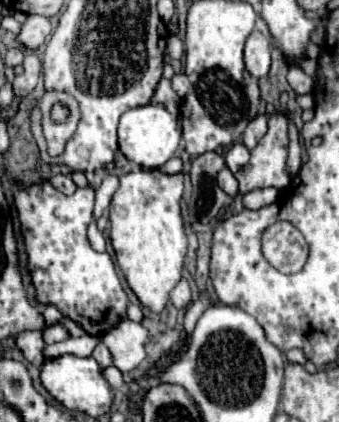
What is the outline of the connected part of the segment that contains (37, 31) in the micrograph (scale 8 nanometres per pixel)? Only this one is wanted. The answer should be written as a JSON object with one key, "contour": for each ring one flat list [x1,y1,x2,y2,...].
{"contour":[[28,16,22,24,22,30,16,34,16,40,24,48,38,48,42,46,50,36,50,22,46,16]]}

